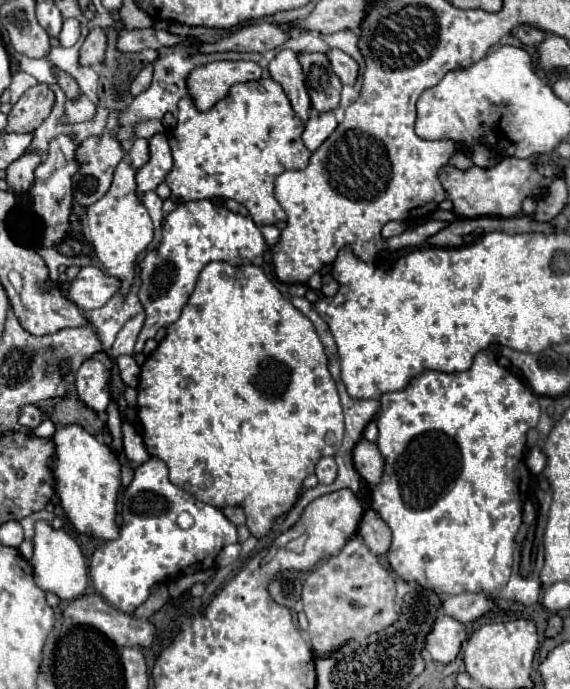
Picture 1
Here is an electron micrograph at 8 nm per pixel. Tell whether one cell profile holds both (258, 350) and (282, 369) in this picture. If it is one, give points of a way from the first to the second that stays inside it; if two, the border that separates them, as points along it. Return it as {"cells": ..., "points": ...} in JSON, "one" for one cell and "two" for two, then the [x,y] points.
{"cells":"one","points":[[269,360]]}

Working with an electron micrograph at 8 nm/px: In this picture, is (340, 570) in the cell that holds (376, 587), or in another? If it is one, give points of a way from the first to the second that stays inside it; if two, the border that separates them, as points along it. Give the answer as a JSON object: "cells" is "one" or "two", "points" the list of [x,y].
{"cells":"one","points":[[351,594]]}

